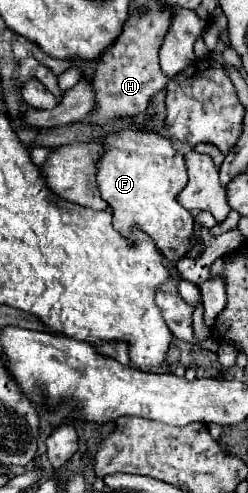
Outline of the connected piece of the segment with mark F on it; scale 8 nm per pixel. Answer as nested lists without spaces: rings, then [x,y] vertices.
[[[130,120],[124,122],[124,130],[120,134],[112,134],[104,140],[104,150],[106,152],[100,158],[100,168],[98,168],[98,188],[102,198],[112,208],[114,228],[120,230],[128,240],[132,240],[132,230],[136,228],[152,238],[160,254],[164,254],[170,264],[182,260],[192,250],[192,232],[194,232],[194,214],[176,202],[176,196],[186,186],[186,176],[188,176],[184,156],[178,150],[174,150],[170,138],[154,132],[138,130]]]

